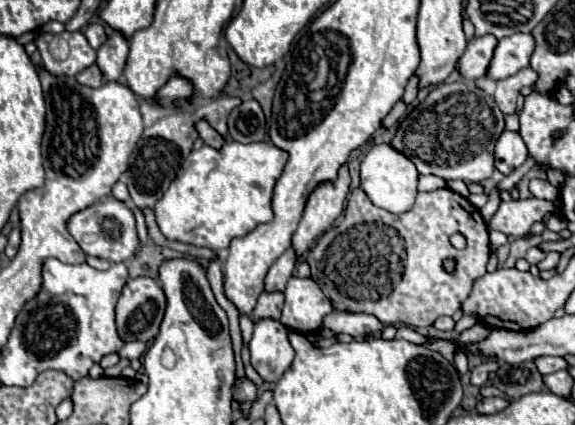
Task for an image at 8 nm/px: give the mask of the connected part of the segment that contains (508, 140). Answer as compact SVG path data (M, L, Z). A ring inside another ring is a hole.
M504 132L498 142L496 142L496 150L494 150L494 158L496 158L496 168L508 176L510 172L514 172L518 166L524 164L524 160L528 158L528 148L522 140L522 136L518 132Z

